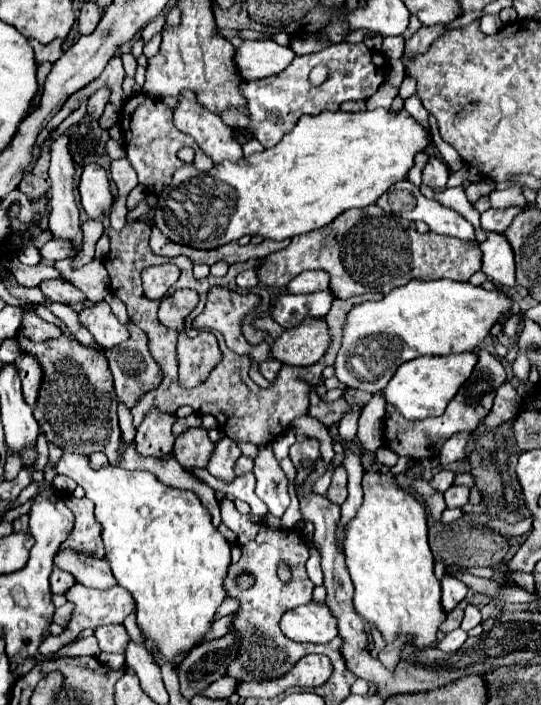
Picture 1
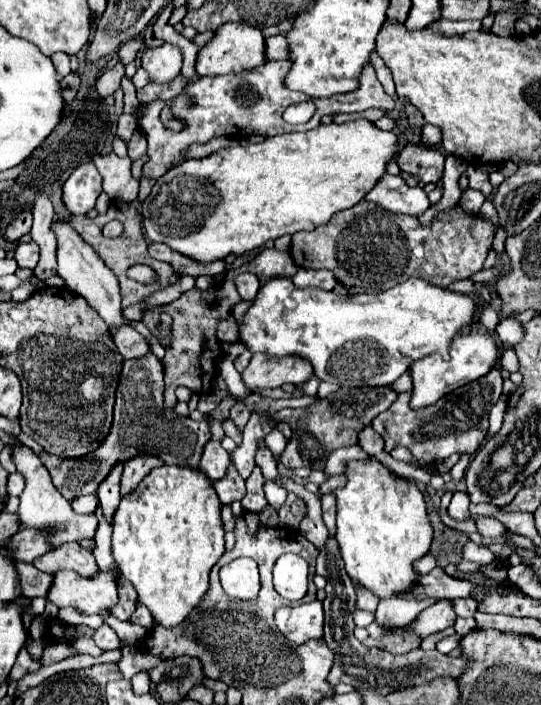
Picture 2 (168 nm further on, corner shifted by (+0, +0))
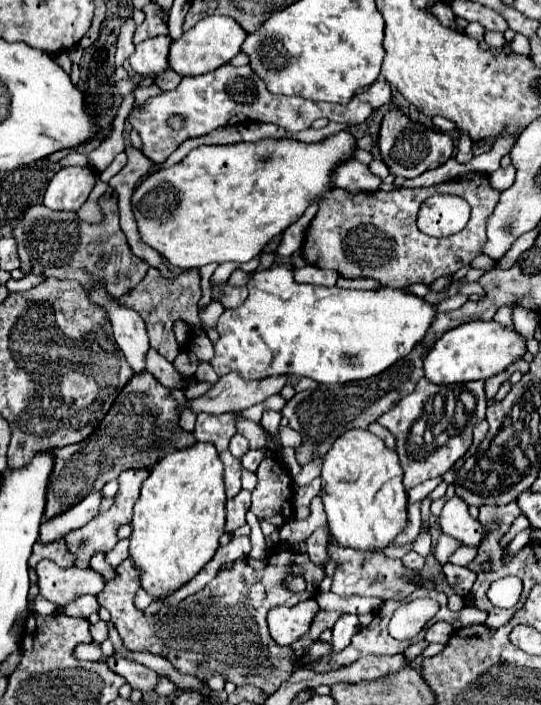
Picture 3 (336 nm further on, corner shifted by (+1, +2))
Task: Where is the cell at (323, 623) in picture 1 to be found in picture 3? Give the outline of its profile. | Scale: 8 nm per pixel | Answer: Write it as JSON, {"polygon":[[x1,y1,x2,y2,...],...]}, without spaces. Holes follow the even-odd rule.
{"polygon":[[303,600,297,606,279,606,273,608,267,616,271,638,275,638,277,644,289,646,291,642,297,642,307,630,311,630,311,622,315,614,319,612,317,600]]}

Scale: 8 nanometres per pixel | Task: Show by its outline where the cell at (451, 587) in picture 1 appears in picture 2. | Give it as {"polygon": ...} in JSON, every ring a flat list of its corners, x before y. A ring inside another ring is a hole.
{"polygon":[[438,600,436,604,420,612,420,616,414,622,414,634,426,638,430,634,436,634,454,626,454,620,456,620,456,614,452,610,450,600]]}

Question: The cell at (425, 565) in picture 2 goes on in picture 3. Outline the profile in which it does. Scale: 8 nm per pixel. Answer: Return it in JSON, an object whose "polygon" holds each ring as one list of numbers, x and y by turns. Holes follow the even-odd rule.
{"polygon":[[409,552,409,554,405,554,403,558,403,564,407,566,407,568,411,568,411,570,423,570,423,564,425,564,425,556,421,556,421,554,417,554,417,552]]}

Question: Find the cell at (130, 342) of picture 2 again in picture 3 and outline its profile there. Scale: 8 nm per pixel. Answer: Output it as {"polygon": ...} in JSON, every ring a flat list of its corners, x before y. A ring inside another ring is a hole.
{"polygon":[[155,348,147,352,147,372,151,372,163,386,167,388,183,388,187,382,187,376,179,374,171,362,167,362]]}

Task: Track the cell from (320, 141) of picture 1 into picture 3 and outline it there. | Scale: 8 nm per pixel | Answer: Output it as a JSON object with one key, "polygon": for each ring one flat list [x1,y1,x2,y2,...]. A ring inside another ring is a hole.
{"polygon":[[341,130,333,136,327,136,321,142,315,142,315,144,307,144,307,142,299,142,299,140,291,140,291,138,263,138,263,140,257,140,257,142,237,142,237,144,227,144,227,146,199,146,199,148,191,150,179,164,175,164,167,170,159,170,159,172,149,174,135,188,133,198,131,198,133,214,137,218,143,242,149,244,151,248,155,248,159,254,163,254,175,268,181,268,181,270,201,268,201,266,211,264,211,262,243,264,243,262,249,262,251,258,255,258,271,238,279,236,285,228,295,224,311,202,321,202,327,192,335,190,335,186,331,186,331,166,335,166,335,162,343,162,343,158,355,158,355,136,347,130]]}

